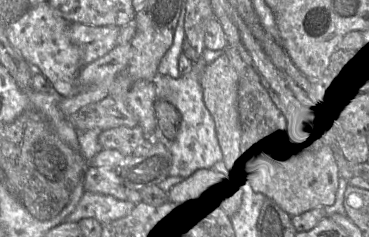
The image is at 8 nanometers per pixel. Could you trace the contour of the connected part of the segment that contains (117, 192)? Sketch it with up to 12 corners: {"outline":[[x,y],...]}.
{"outline":[[89,165],[84,190],[134,204],[140,191],[124,187],[111,168]]}

